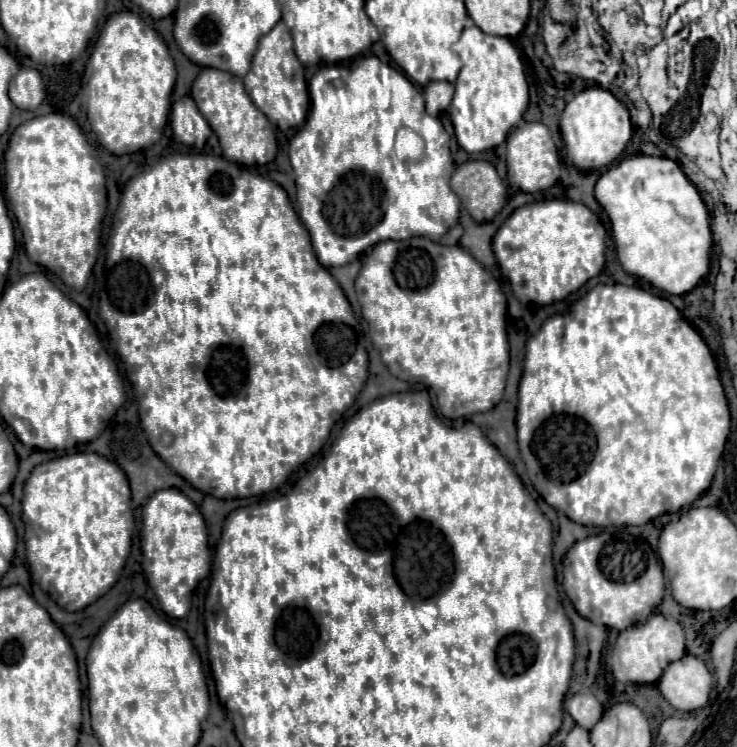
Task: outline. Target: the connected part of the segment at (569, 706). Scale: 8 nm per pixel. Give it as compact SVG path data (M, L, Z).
M577 692L573 696L567 696L565 710L571 714L575 724L579 724L585 730L591 730L601 720L603 714L603 706L589 692Z

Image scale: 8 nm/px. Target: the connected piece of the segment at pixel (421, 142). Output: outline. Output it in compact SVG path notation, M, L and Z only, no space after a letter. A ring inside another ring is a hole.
M363 56L355 58L349 64L335 64L335 66L325 66L321 68L313 78L317 82L309 82L309 96L311 96L311 112L307 116L307 122L299 128L299 132L291 138L289 142L289 160L293 166L293 172L297 176L297 204L299 204L299 218L305 224L305 228L311 234L311 242L315 248L315 254L319 262L325 268L333 266L343 266L353 262L361 252L371 248L373 244L381 240L405 240L411 236L427 236L433 242L439 242L439 238L457 224L459 220L459 198L457 194L449 188L449 178L455 168L453 158L450 152L451 137L445 131L443 124L437 117L429 116L425 112L425 102L419 90L409 82L405 74L395 70L393 66L381 62L377 56Z

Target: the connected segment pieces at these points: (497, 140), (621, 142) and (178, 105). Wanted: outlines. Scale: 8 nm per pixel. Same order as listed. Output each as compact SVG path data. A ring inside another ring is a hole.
M475 23L463 30L453 50L453 57L463 60L463 68L459 70L455 82L455 96L449 108L459 146L469 154L501 146L507 132L519 124L529 104L529 86L519 52L509 38L489 36L481 32Z
M587 88L579 92L571 102L567 102L561 114L561 136L567 148L569 160L579 170L599 170L619 158L631 140L631 120L627 108L605 88Z
M183 96L181 100L173 102L171 128L173 128L173 136L177 142L185 146L195 146L199 150L205 146L207 138L211 136L209 124L205 122L193 98L189 96Z

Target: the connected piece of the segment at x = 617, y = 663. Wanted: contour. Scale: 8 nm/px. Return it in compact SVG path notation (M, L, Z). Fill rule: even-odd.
M651 614L645 622L623 630L617 638L613 650L613 674L621 682L651 684L657 682L669 662L685 656L685 632L675 618L665 618L661 614Z

